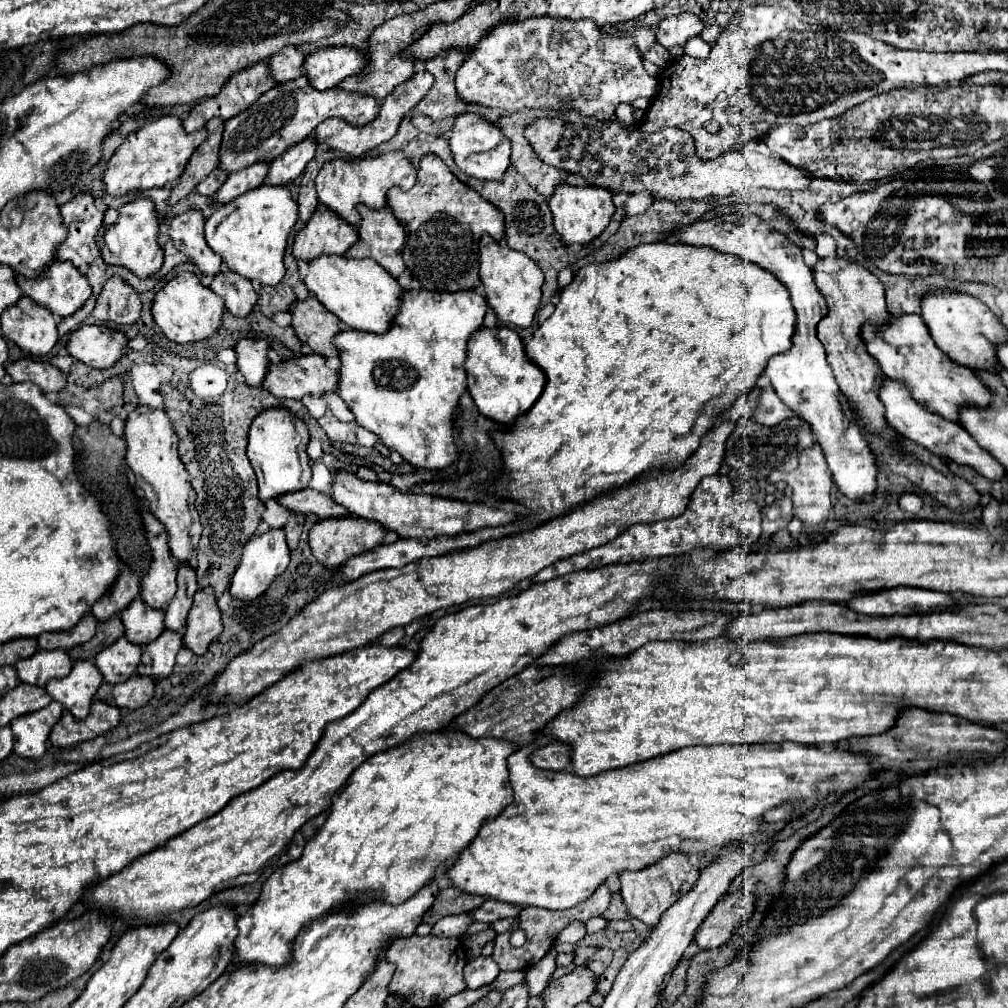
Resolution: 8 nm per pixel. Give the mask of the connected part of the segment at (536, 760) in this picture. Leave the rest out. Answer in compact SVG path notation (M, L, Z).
M551 742L545 748L533 752L531 762L545 770L565 770L571 764L571 748L567 742Z

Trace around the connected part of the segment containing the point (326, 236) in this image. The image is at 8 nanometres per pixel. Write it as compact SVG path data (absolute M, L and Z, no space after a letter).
M315 210L303 230L297 232L293 256L313 260L323 254L345 254L359 240L357 228L339 218L333 210Z

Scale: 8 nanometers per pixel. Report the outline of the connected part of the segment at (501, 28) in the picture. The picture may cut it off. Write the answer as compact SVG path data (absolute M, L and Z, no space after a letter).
M527 18L521 22L501 22L475 46L471 56L457 72L457 92L467 104L497 108L499 112L517 112L523 108L575 110L599 122L615 120L619 104L631 104L637 98L653 98L657 80L643 68L643 58L631 36L611 36L593 20L569 18Z

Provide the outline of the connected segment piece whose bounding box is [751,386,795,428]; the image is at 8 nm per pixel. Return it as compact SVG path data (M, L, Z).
M765 386L761 388L761 396L759 396L759 404L753 408L751 412L751 418L761 424L761 426L767 426L767 428L773 428L777 426L779 422L787 420L787 418L793 418L795 412L785 406L781 402L781 398L777 398L775 390L771 386Z

